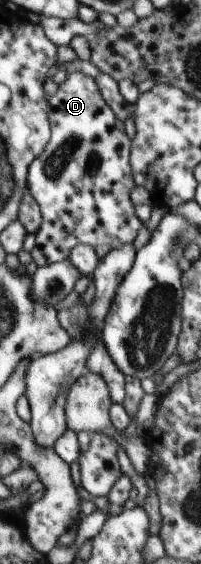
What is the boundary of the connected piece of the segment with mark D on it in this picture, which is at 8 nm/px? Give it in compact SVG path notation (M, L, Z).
M81 72L69 73L48 102L51 135L41 155L29 166L27 176L27 189L40 205L42 213L35 246L30 251L38 267L67 260L70 251L79 244L94 248L99 245L116 248L121 247L121 244L131 243L135 241L143 224L135 213L130 196L136 185L130 164L132 141L125 133L124 123L117 119L113 110L104 102L94 78Z

